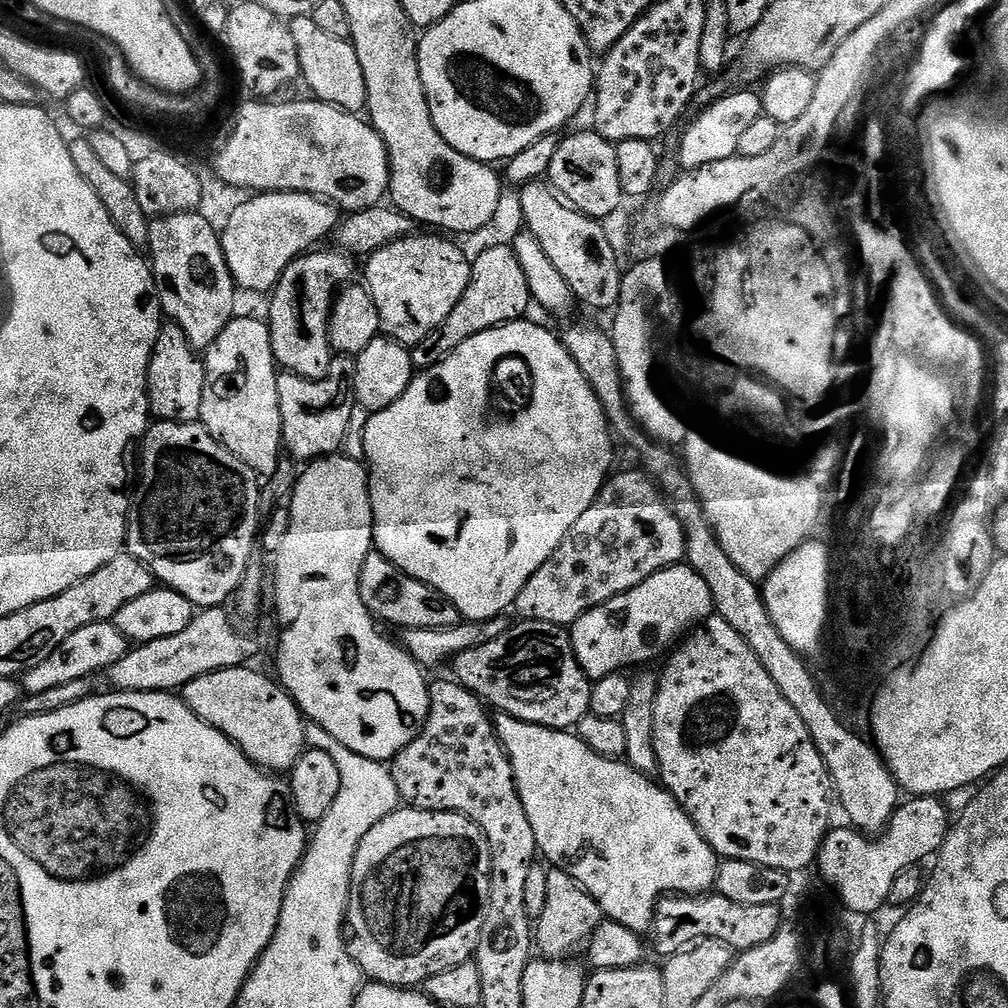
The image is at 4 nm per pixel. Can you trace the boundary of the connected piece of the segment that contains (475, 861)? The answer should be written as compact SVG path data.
M401 806L394 814L382 818L378 826L366 830L362 842L358 846L358 854L354 854L352 867L352 885L348 899L348 915L346 917L346 943L352 961L359 966L361 973L369 981L377 984L389 984L395 988L415 989L422 986L434 974L442 974L442 970L450 970L459 964L467 964L476 955L476 947L480 944L482 926L486 922L486 914L490 906L492 893L492 855L486 834L470 818L460 812L431 812L411 806Z

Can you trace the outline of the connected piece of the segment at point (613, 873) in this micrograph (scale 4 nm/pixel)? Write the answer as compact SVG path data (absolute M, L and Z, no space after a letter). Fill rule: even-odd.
M503 714L497 715L494 723L498 738L504 743L504 749L508 751L516 779L516 789L520 795L522 806L526 810L526 818L530 818L530 826L534 830L539 855L552 868L561 868L566 874L570 874L570 878L574 878L574 882L581 884L594 898L594 902L598 902L601 913L607 919L612 920L615 924L626 926L632 932L648 934L652 930L656 904L661 898L669 894L698 896L711 893L715 889L716 875L722 863L721 857L717 856L716 851L708 845L706 838L698 830L695 822L686 814L684 807L669 794L663 784L657 782L651 775L634 770L623 759L603 756L590 750L590 746L586 746L586 742L582 742L582 738L577 736L575 731L547 728L541 724L527 724L518 718Z

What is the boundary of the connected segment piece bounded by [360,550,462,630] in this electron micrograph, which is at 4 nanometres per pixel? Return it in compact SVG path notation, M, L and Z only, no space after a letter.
M375 550L366 558L366 562L362 562L360 593L362 600L366 602L366 606L372 611L377 621L385 625L393 624L397 630L406 628L442 630L459 624L462 620L454 602L447 600L441 592L436 592L430 586L400 572L398 566L394 566Z

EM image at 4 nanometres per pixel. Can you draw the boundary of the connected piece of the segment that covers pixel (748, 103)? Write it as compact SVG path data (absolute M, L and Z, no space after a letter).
M759 91L732 92L721 100L713 102L709 108L704 108L692 120L692 125L680 140L680 168L691 170L698 166L710 166L710 162L722 162L722 158L730 158L738 153L738 142L743 138L745 131L753 122L764 115L764 102Z

